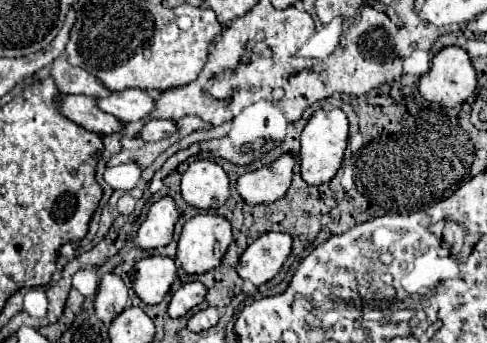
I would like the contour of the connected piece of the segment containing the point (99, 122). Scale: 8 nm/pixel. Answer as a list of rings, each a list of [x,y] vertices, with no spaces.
[[[66,94],[66,96],[58,96],[58,102],[60,102],[60,110],[66,118],[70,118],[72,122],[84,126],[86,130],[98,132],[102,136],[120,132],[124,126],[120,120],[116,120],[116,116],[102,112],[98,108],[96,98],[92,98],[92,96]]]

